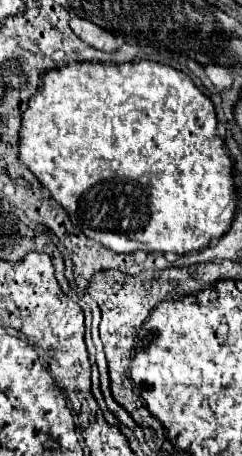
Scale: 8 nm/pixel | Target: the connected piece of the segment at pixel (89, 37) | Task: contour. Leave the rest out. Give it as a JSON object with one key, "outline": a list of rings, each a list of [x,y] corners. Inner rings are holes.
{"outline":[[[72,18],[70,20],[70,28],[74,30],[74,34],[84,40],[86,44],[98,48],[98,50],[104,50],[104,52],[114,52],[118,46],[116,46],[116,38],[110,36],[110,32],[98,28],[96,24],[88,22],[88,20],[82,20],[82,18]]]}

